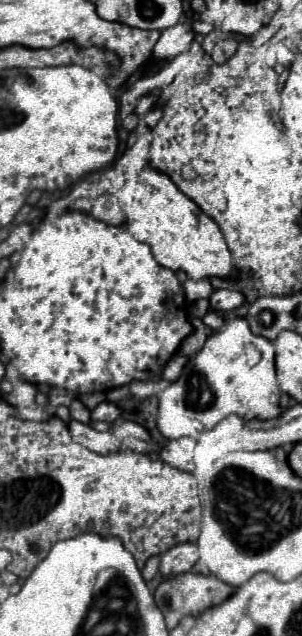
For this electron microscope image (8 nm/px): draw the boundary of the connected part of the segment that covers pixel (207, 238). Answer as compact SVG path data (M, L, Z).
M146 167L134 177L126 177L124 187L118 191L116 199L122 205L126 215L126 227L138 241L148 243L154 259L172 269L184 271L192 279L206 277L228 277L234 273L232 253L224 243L222 231L218 225L200 211L200 207L188 199L168 175Z

